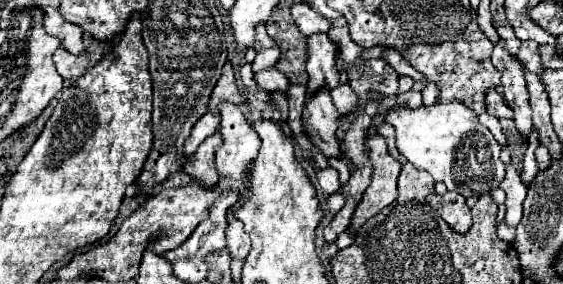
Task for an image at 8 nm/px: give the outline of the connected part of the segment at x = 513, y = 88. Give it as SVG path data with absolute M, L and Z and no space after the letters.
M499 38L493 48L493 64L501 70L501 88L503 96L513 110L515 126L521 134L521 146L527 146L529 134L533 130L529 92L525 86L525 68L523 64L505 50L505 40Z

